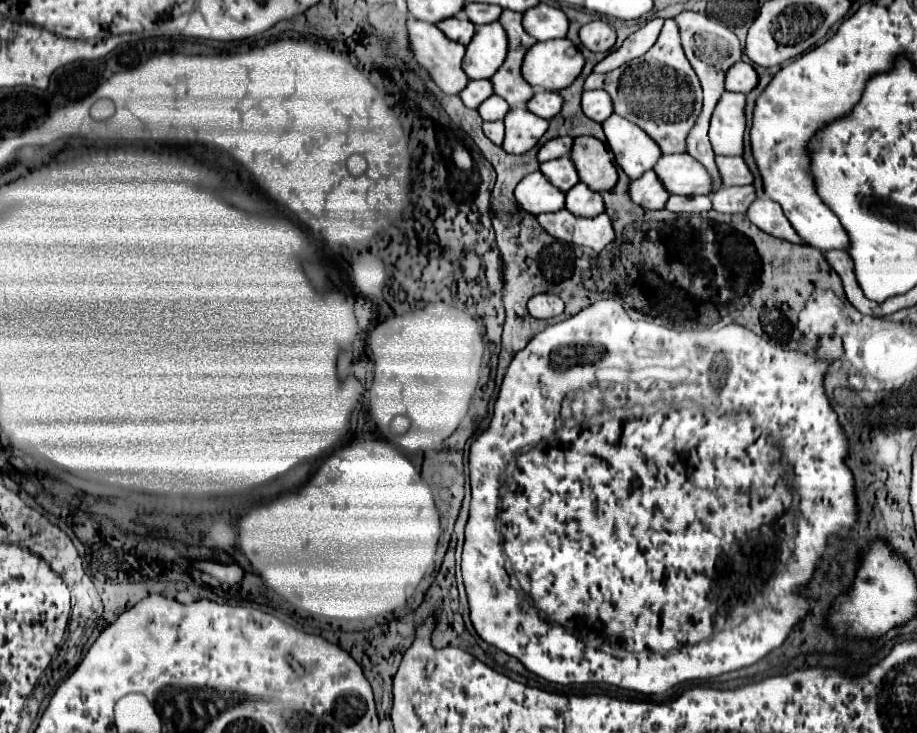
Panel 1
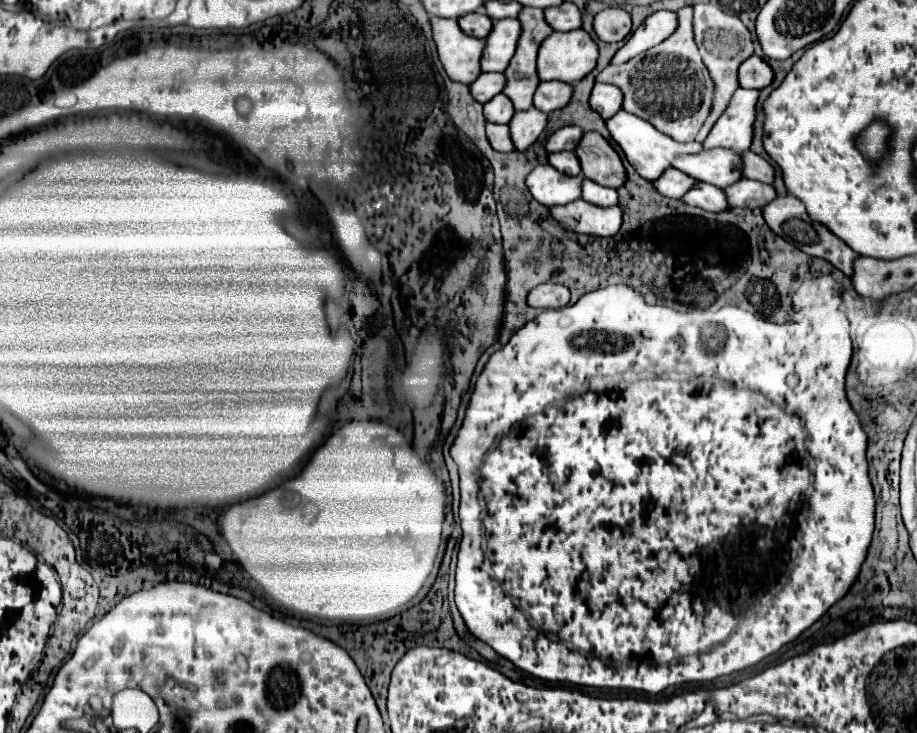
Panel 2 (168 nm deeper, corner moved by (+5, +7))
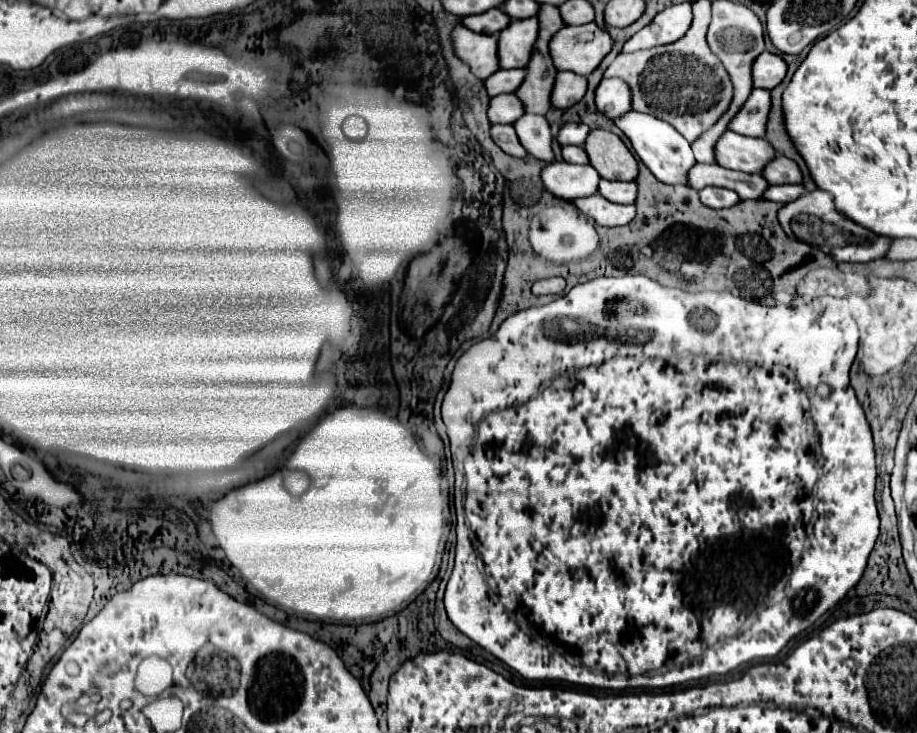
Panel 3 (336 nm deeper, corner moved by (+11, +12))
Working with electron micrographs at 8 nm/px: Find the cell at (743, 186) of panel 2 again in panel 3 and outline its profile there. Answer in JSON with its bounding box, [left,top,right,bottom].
[765,185,805,203]

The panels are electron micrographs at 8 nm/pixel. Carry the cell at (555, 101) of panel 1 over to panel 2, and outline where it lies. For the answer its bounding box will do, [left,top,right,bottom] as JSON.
[533,80,573,114]

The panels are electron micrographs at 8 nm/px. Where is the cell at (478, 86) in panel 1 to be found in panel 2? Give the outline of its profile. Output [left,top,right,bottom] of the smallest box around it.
[469,74,505,104]

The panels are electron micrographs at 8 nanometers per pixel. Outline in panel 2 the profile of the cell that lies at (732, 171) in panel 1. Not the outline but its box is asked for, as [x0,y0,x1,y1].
[741,152,773,184]

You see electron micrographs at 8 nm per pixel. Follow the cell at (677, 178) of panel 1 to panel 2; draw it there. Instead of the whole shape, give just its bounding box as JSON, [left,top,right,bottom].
[671,148,741,188]

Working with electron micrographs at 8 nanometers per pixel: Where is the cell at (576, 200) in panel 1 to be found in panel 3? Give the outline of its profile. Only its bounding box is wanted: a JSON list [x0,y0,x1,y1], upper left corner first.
[599,181,637,203]

